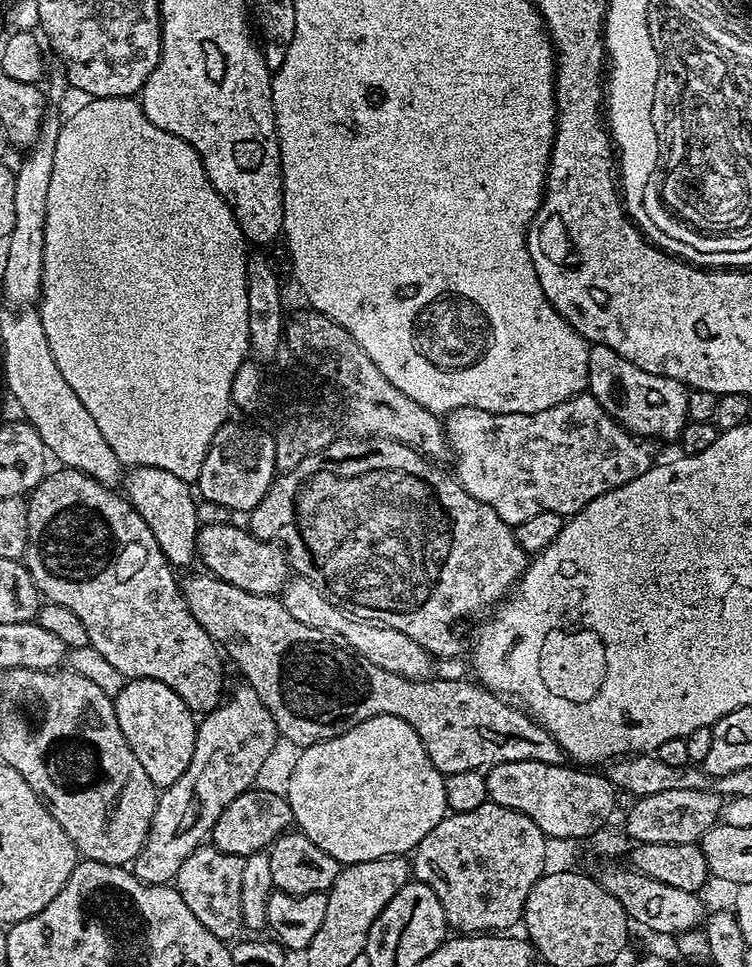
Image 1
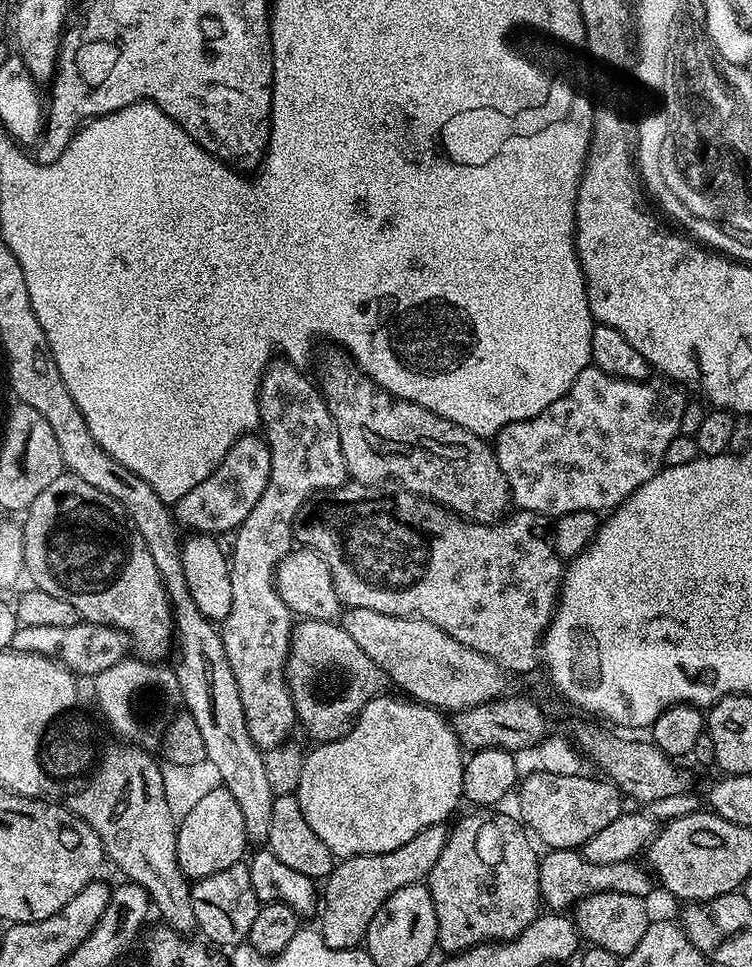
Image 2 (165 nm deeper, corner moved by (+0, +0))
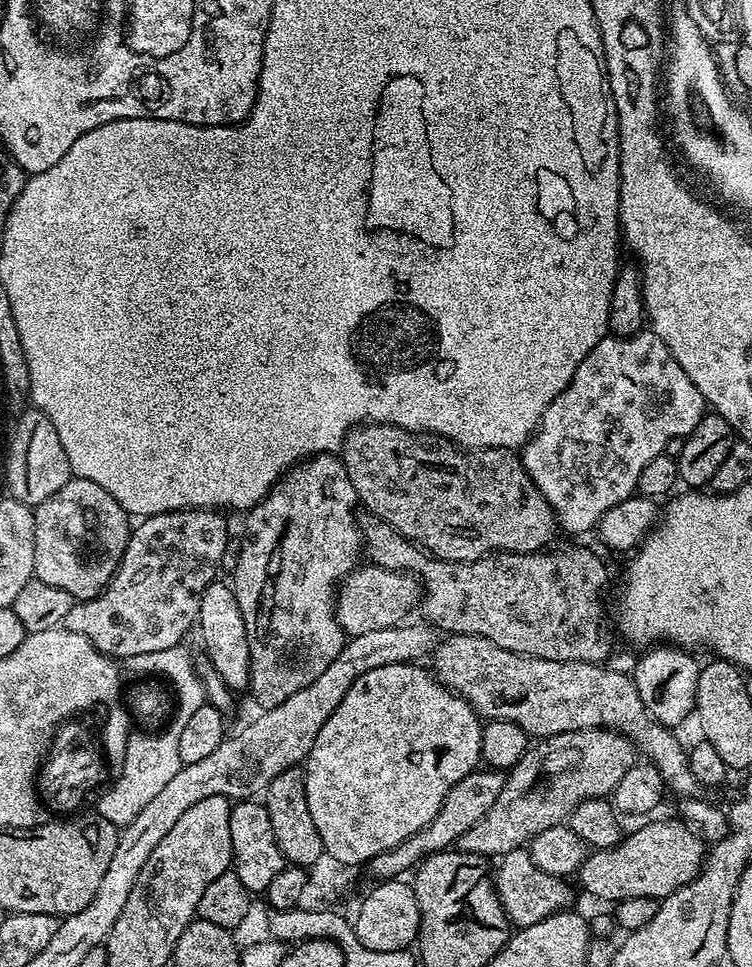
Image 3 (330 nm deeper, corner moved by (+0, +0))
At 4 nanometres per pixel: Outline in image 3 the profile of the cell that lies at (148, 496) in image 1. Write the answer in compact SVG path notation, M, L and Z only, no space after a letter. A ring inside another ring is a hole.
M213 582L206 586L206 594L202 594L202 606L198 606L198 633L204 643L207 663L226 682L233 693L240 694L248 688L250 674L250 642L246 642L246 622L242 622L242 610L238 606L235 588L227 583Z

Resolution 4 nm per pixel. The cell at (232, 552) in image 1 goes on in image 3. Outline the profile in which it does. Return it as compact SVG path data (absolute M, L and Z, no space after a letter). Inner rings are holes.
M375 564L359 565L337 587L336 621L347 637L395 628L422 598L422 585L411 573L390 571Z

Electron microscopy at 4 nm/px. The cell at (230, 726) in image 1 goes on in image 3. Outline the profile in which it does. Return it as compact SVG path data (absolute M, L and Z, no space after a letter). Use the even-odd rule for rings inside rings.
M321 454L309 456L307 460L296 465L295 468L284 473L280 481L268 492L268 497L249 508L243 517L245 532L242 532L241 556L235 575L231 577L231 587L236 590L238 606L242 610L242 622L246 622L246 642L250 642L250 674L248 675L248 688L256 695L261 709L267 710L274 706L282 706L286 698L298 694L305 686L310 686L318 674L322 674L332 665L334 658L344 649L346 635L336 621L336 595L338 582L344 580L348 573L354 571L361 563L360 559L360 528L356 525L356 512L358 501L356 491L344 469L344 461L336 454Z

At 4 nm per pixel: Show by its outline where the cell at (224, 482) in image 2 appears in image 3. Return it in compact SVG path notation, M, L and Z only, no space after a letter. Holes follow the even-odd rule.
M183 508L177 512L163 512L162 514L154 514L153 516L145 516L139 521L140 524L131 529L128 537L128 545L120 559L120 565L116 567L116 573L112 576L112 581L104 587L104 591L100 592L92 600L81 600L73 603L70 614L66 614L63 627L70 630L74 634L82 634L99 650L102 654L111 656L117 662L127 662L130 658L134 658L138 654L154 654L158 650L170 650L171 648L181 647L185 643L184 635L188 631L197 627L196 619L198 618L198 606L202 606L202 594L206 594L206 586L210 586L219 573L219 563L222 561L222 554L225 553L226 542L230 537L228 524L224 521L225 513L220 510L210 508Z

